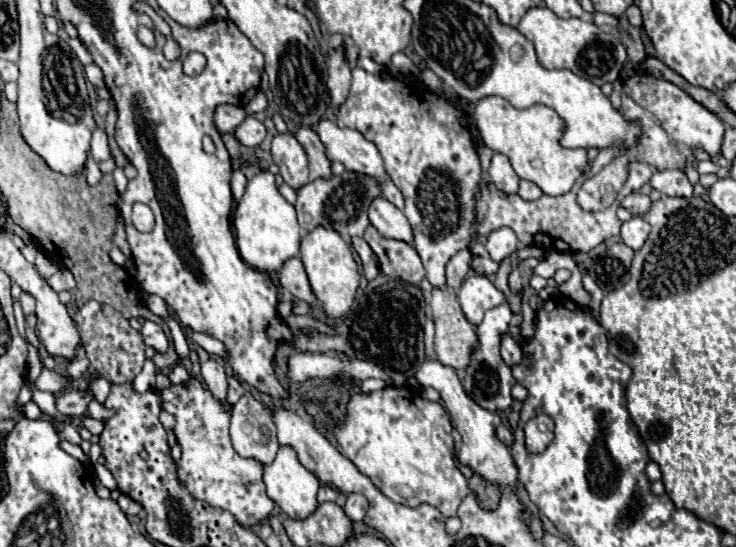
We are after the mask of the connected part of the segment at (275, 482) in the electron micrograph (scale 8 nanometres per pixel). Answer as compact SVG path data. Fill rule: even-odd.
M279 446L279 452L271 464L263 466L263 482L267 486L267 494L281 508L283 514L291 518L309 516L317 508L317 490L319 480L313 472L309 472L297 458L297 452L291 446Z

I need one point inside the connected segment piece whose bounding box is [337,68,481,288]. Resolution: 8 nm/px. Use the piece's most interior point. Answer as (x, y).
(425, 142)

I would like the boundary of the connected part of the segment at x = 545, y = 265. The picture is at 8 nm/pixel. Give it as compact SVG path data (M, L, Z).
M549 252L549 256L545 256L537 266L535 266L535 274L543 276L543 278L551 278L555 270L559 268L567 268L567 270L577 270L577 264L575 260L571 258L571 254L565 254L565 252Z

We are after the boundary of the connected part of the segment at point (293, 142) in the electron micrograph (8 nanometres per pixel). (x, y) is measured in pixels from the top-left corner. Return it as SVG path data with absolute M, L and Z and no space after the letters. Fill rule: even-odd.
M291 132L273 136L271 154L273 154L273 162L281 168L283 180L293 190L309 182L307 180L307 154Z

